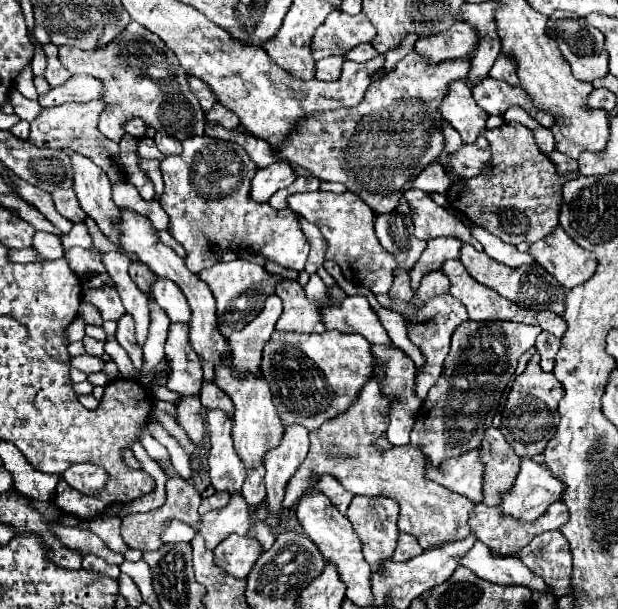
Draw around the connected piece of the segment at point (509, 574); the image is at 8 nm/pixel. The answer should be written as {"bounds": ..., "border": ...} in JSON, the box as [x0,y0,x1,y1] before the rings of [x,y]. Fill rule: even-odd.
{"bounds":[461,542,547,592],"border":[[[475,542],[471,552],[461,558],[473,574],[495,584],[523,584],[531,592],[547,592],[547,584],[535,576],[519,558],[493,558],[483,542]]]}

